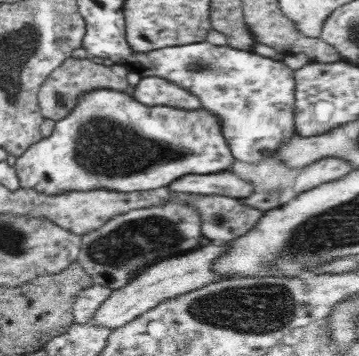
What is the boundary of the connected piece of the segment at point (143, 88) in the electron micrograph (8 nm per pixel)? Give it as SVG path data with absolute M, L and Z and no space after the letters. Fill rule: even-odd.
M142 77L135 88L134 96L146 106L167 106L185 111L202 108L198 96L159 77Z

